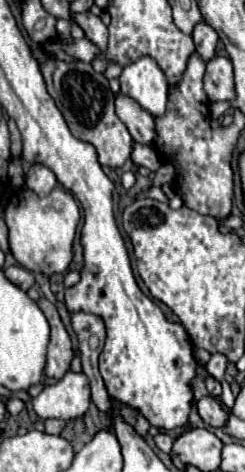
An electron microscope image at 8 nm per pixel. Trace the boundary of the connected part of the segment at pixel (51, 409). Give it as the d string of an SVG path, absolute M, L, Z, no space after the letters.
M68 371L62 379L58 379L54 385L44 387L38 397L32 399L34 411L42 419L76 419L82 417L90 405L90 387L88 387L88 377L84 373L74 373Z

